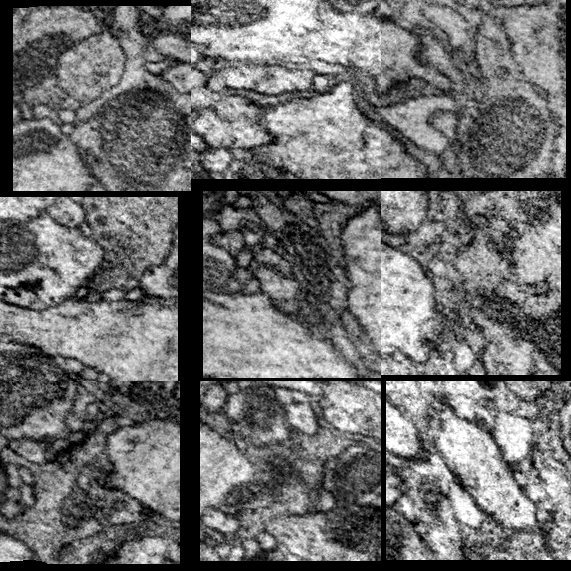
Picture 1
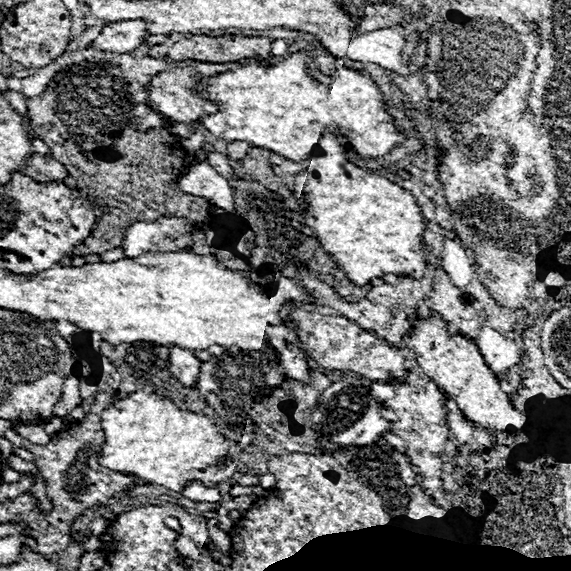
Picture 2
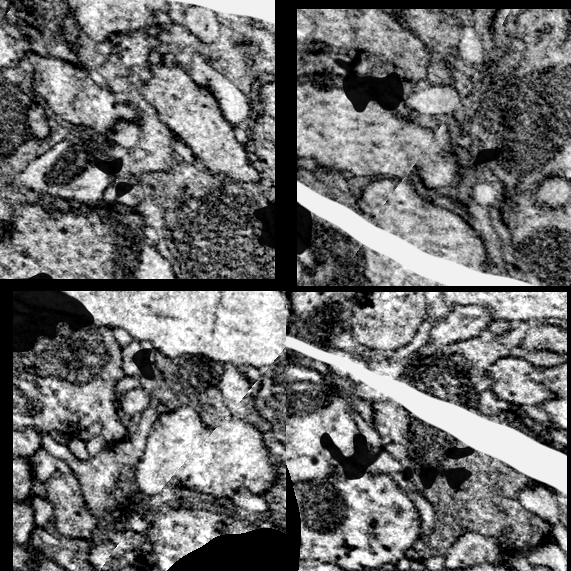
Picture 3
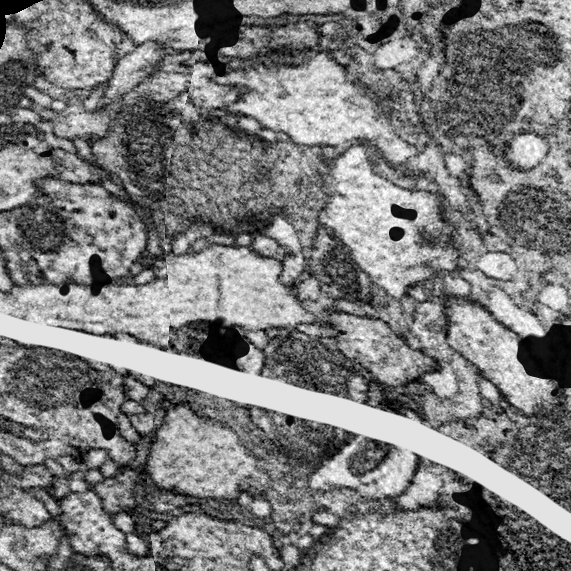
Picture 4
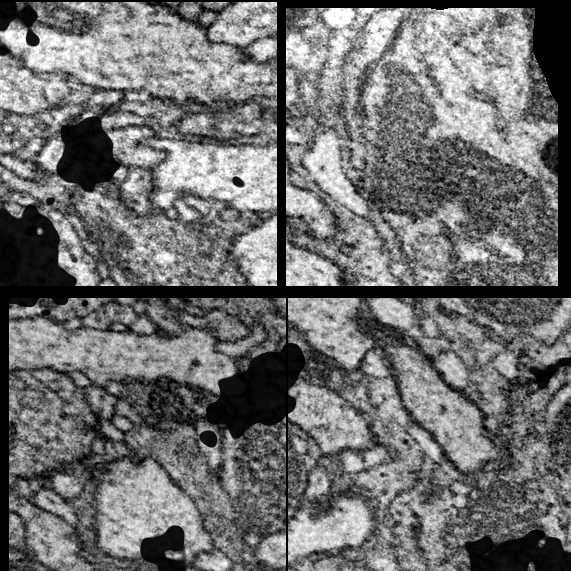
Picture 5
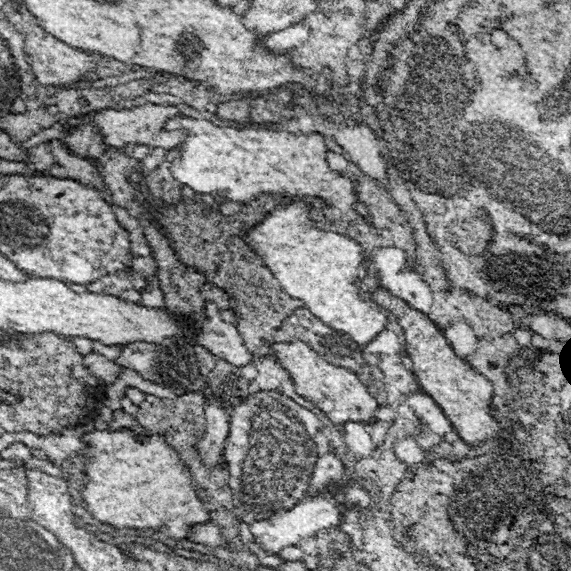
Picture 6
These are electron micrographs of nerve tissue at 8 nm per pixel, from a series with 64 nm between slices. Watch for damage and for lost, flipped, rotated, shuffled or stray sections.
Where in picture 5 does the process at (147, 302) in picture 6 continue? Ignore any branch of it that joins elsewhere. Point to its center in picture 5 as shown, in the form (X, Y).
(143, 326)

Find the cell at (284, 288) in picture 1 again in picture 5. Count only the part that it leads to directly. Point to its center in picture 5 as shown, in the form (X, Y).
(231, 328)

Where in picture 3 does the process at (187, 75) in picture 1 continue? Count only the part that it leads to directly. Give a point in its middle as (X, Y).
(464, 324)

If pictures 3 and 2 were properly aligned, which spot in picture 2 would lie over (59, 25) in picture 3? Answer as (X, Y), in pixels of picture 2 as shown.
(312, 272)

